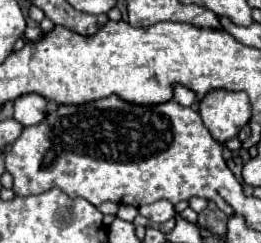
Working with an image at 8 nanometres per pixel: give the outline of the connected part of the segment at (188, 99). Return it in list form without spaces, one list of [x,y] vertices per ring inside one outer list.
[[[175,85],[175,97],[173,97],[179,105],[185,105],[189,107],[193,101],[195,101],[195,93],[187,87],[181,87],[181,85]]]

